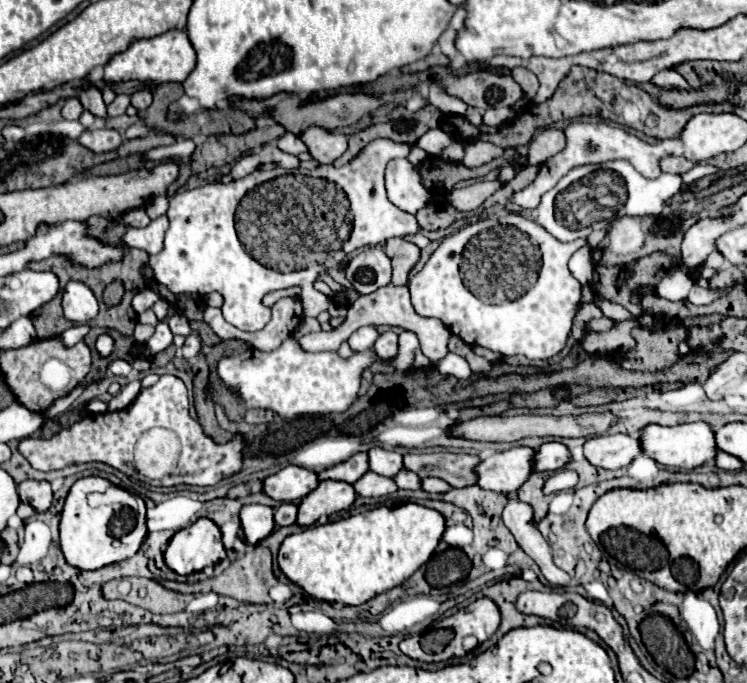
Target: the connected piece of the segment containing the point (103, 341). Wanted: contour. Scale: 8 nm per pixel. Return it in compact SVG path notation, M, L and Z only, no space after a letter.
M102 334L96 341L96 349L102 356L110 356L114 351L114 340L107 334Z

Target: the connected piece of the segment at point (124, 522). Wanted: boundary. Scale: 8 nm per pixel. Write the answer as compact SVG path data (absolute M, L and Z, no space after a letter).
M86 476L72 484L62 518L60 518L60 544L64 558L70 566L80 570L98 570L102 566L122 562L134 556L146 540L146 504L140 496L132 496L130 504L110 504L108 508L90 508L86 496L92 492L106 492L112 486L110 480L100 476Z

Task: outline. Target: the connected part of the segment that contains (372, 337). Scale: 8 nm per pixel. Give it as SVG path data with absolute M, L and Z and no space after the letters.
M364 326L364 328L358 328L350 338L348 338L348 344L354 352L362 352L362 350L368 350L372 348L372 344L376 342L378 338L378 330L374 326Z

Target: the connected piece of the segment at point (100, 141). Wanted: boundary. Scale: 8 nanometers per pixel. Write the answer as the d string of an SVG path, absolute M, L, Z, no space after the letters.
M92 128L92 130L86 130L78 140L92 152L112 152L120 148L124 138L118 130L112 130L112 128Z

